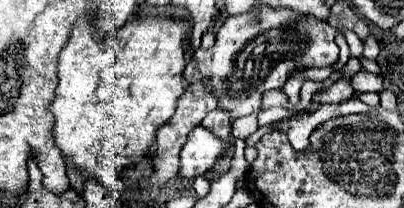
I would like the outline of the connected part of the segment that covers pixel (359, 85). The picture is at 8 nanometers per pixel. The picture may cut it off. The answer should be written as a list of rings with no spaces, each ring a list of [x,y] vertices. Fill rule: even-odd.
[[[364,70],[353,76],[355,92],[381,92],[383,84],[385,84],[385,78],[382,74],[376,75]]]

